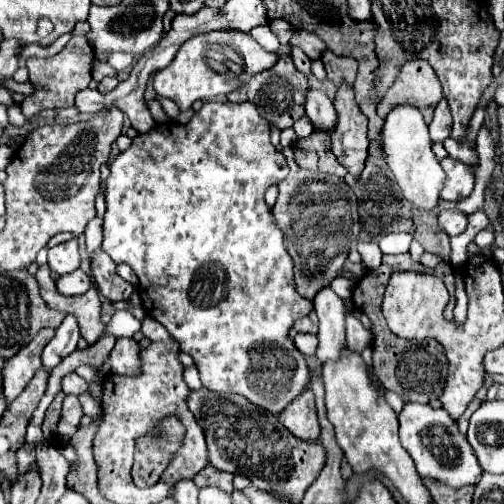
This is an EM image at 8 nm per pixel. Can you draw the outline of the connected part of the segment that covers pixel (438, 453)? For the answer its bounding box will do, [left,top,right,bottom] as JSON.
[399,403,483,487]

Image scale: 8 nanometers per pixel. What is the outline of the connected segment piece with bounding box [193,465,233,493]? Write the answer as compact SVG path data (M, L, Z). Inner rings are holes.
M207 465L193 481L195 481L195 485L197 487L207 487L207 485L217 485L219 489L223 489L223 491L227 491L227 493L231 493L233 489L229 487L229 485L233 485L231 481L233 481L233 475L229 475L229 473L223 473L223 471L217 471L215 467L211 467L211 465Z

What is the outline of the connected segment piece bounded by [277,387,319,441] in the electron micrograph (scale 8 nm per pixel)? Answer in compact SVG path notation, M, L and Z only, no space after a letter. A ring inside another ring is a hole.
M307 387L299 399L289 403L279 415L279 421L299 439L319 439L319 421L317 421L317 409L315 409L315 399L313 391Z

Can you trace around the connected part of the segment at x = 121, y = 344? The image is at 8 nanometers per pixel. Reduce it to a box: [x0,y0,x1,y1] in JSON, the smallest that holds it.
[107,338,141,377]

